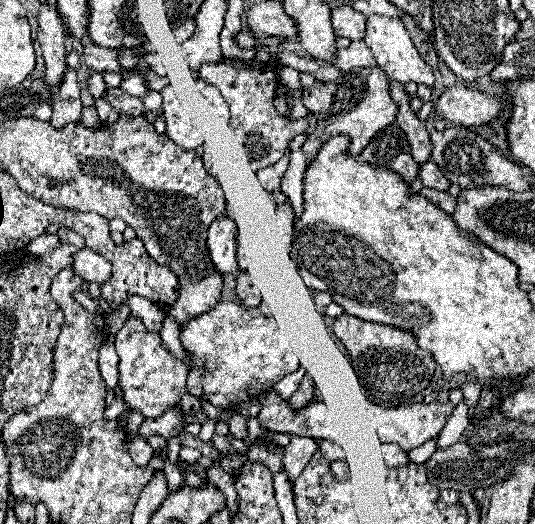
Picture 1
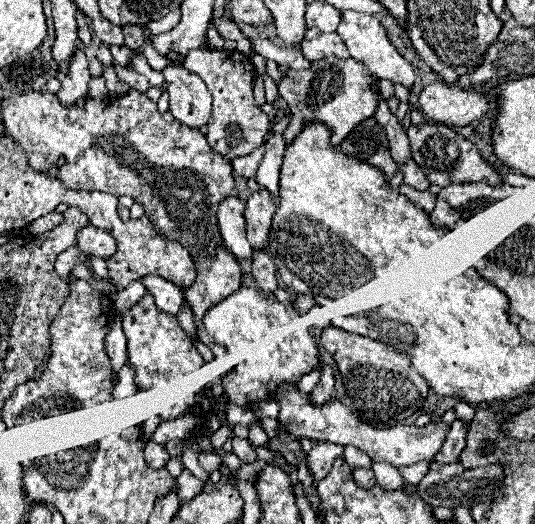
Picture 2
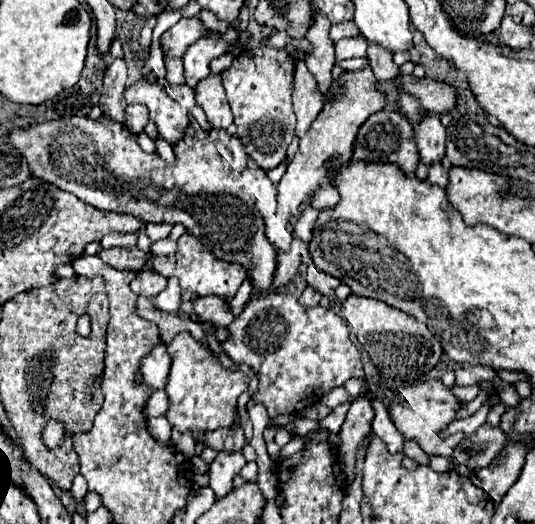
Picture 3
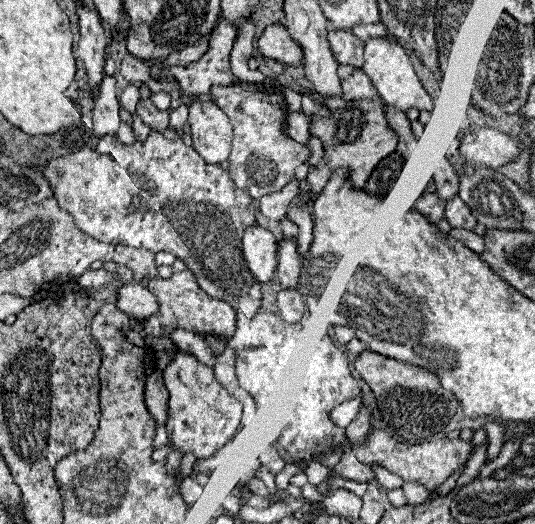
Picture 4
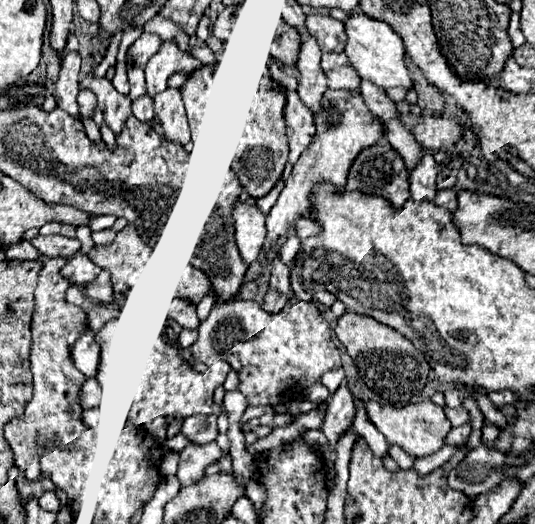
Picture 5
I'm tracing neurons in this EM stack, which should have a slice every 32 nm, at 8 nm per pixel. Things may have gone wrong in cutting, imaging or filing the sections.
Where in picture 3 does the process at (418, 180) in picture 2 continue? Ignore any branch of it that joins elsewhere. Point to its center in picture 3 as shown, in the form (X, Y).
(430, 135)

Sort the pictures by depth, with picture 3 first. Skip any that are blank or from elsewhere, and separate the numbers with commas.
3, 5, 4, 1, 2

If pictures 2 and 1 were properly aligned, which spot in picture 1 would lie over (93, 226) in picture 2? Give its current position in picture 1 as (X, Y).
(86, 247)

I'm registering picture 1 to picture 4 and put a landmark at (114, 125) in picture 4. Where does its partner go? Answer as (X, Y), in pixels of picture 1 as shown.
(77, 112)

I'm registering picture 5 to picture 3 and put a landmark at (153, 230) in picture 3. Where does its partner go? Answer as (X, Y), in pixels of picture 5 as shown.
(94, 221)

